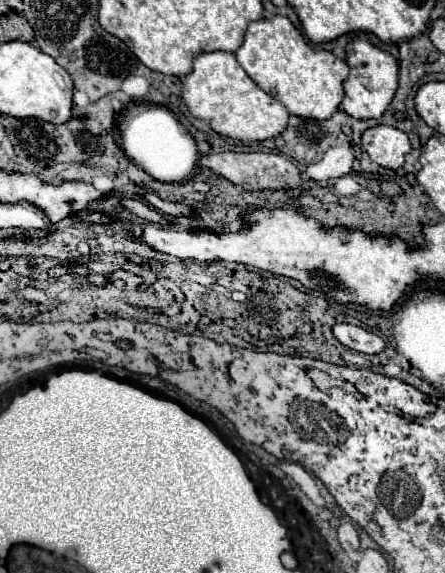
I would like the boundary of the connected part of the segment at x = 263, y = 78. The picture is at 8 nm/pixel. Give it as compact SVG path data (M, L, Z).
M286 16L252 22L242 46L236 50L236 58L246 74L266 94L280 100L294 116L326 120L338 110L344 98L342 82L348 78L348 64L336 62L332 52L308 44L302 32Z

